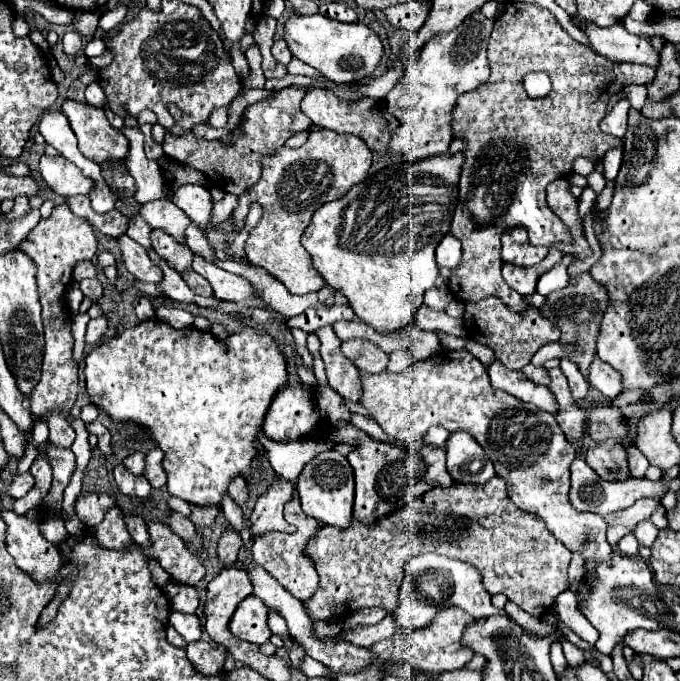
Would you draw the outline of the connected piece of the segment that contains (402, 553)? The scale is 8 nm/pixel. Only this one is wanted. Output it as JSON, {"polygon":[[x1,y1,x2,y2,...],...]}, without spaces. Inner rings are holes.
{"polygon":[[494,476,484,486,454,482,448,488,428,490,424,496,412,500,408,506,382,516,370,526,360,524,360,520,354,520,344,530,336,526,322,526,322,530,306,546,306,554,314,558,314,564,320,572,320,588,316,590,312,600,304,604,316,620,326,620,330,616,374,606,384,608,388,614,392,614,396,610,396,604,400,604,398,590,404,576,404,564,424,552,434,552,472,564,482,574,482,584,486,592,506,594,534,618,542,618,546,614,546,608,554,606,556,596,568,588,566,580,572,552,548,532,544,520,516,508,516,504,512,504,512,500,508,500,506,496,504,480,500,480,500,476]]}

